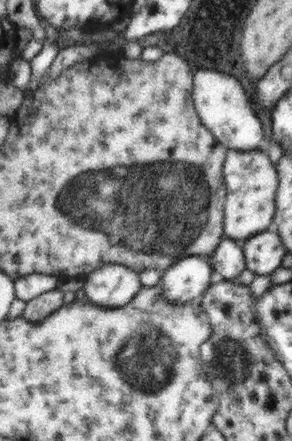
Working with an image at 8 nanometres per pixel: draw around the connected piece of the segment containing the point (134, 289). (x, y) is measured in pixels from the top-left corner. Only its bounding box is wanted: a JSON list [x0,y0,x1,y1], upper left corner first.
[78,263,143,308]

